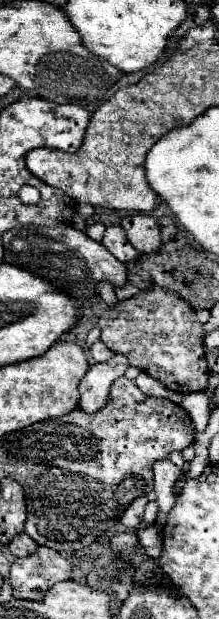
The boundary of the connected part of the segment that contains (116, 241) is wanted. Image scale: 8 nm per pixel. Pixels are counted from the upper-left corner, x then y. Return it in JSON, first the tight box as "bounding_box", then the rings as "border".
{"bounding_box":[102,227,138,263],"border":[[[106,227],[106,233],[102,237],[102,245],[122,263],[132,261],[138,257],[138,251],[128,243],[126,233],[122,231],[122,227]]]}

